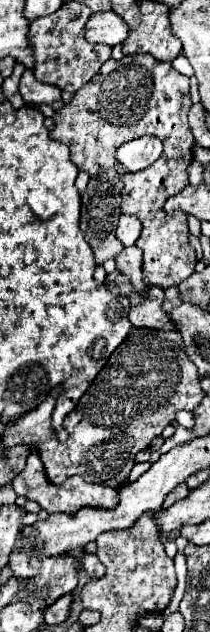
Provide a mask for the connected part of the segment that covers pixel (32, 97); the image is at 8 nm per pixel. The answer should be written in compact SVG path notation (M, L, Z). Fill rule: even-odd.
M25 69L21 83L19 83L19 93L23 97L25 103L55 103L61 101L61 89L49 83L39 83L37 79L33 79L33 71Z

